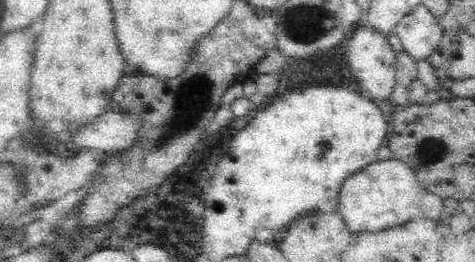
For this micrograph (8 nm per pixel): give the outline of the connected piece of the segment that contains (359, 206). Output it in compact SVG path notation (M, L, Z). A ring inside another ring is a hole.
M392 157L376 160L344 178L338 196L337 212L350 232L384 232L421 216L420 194L423 191L417 176L404 162Z

